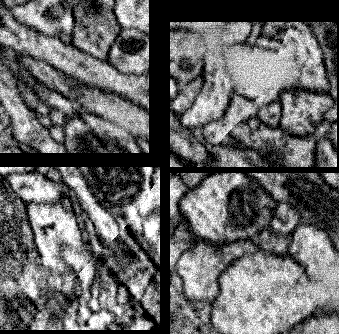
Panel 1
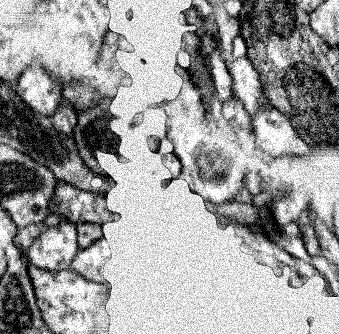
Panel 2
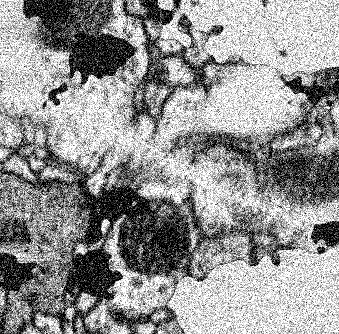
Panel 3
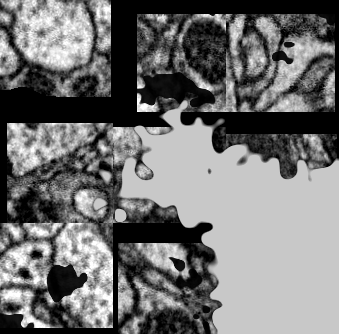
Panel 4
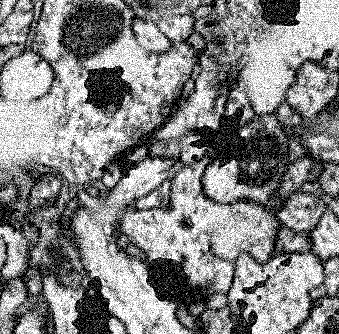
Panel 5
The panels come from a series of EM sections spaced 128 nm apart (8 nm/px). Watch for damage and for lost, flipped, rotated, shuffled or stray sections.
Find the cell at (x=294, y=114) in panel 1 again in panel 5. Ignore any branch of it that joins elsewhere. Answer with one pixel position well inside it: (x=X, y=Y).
(x=316, y=88)

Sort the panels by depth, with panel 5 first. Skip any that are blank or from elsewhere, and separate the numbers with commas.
5, 4, 3, 2, 1

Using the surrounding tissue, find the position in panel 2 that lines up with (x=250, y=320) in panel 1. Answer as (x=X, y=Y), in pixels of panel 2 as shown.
(x=81, y=5)

